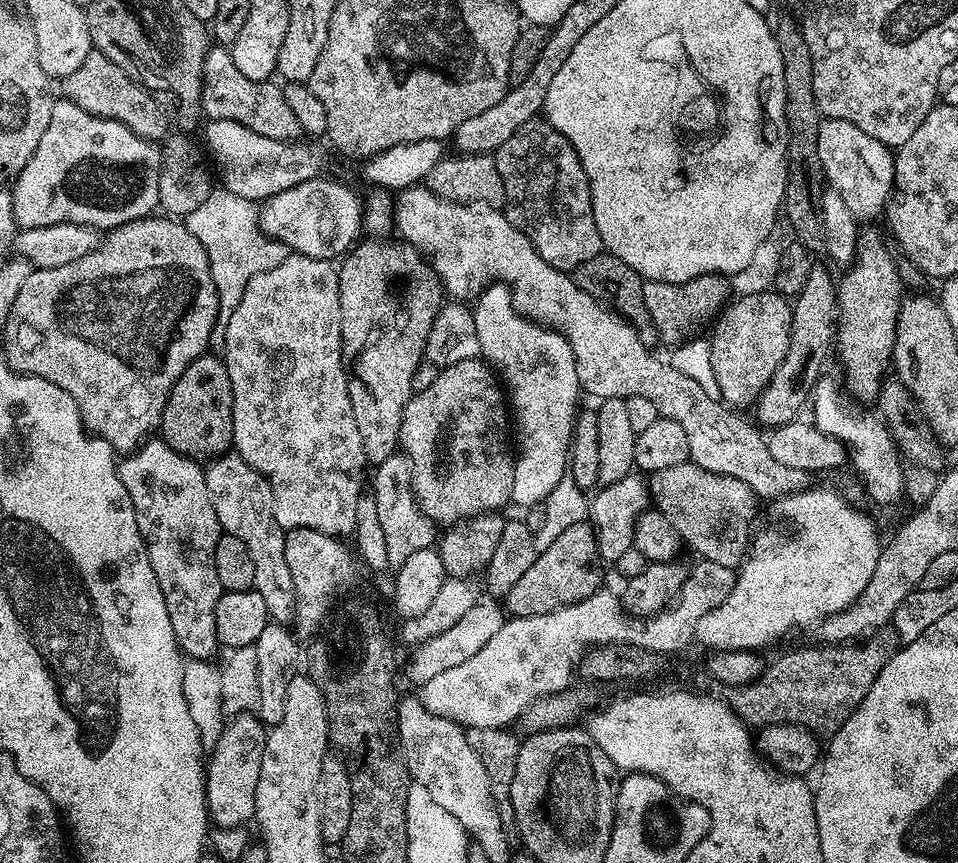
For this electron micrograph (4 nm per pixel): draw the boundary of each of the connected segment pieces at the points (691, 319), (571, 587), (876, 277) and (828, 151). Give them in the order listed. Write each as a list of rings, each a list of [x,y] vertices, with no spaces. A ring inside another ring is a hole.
[[[718,274],[699,276],[688,280],[685,284],[644,280],[642,298],[646,298],[646,310],[650,310],[650,318],[656,327],[657,337],[663,343],[665,340],[670,344],[669,346],[679,345],[695,324],[702,323],[707,316],[714,315],[716,311],[719,313],[729,303],[730,297],[733,295],[732,283],[733,281],[729,277]]]
[[[591,523],[575,524],[570,530],[562,530],[546,550],[536,553],[534,566],[522,574],[522,579],[515,584],[506,597],[506,612],[509,617],[533,616],[546,614],[560,608],[563,604],[573,604],[590,594],[601,591],[600,551],[596,541],[596,532]]]
[[[872,226],[861,227],[856,242],[856,261],[843,276],[844,281],[841,279],[838,284],[834,352],[840,355],[840,368],[844,371],[842,384],[847,395],[856,402],[872,402],[890,372],[902,299],[896,260]]]
[[[821,119],[818,126],[818,155],[822,158],[822,170],[825,181],[846,201],[846,206],[856,215],[857,221],[872,222],[875,216],[885,215],[889,199],[894,191],[896,182],[896,158],[893,149],[878,142],[878,138],[870,138],[870,134],[862,134],[854,122]]]

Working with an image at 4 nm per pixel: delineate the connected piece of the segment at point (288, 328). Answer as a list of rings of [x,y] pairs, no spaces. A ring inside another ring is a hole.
[[[289,254],[274,270],[262,270],[262,274],[254,274],[250,282],[246,282],[246,291],[242,294],[242,302],[230,314],[230,326],[226,326],[226,346],[222,353],[224,364],[228,367],[230,382],[234,390],[234,434],[232,443],[238,453],[258,474],[268,480],[270,490],[274,494],[274,518],[278,518],[278,526],[289,528],[309,528],[324,532],[328,536],[348,538],[356,530],[356,511],[362,502],[360,475],[366,469],[364,451],[362,450],[362,434],[358,434],[358,426],[354,423],[354,410],[350,406],[350,390],[348,379],[344,373],[344,363],[340,353],[340,295],[338,282],[340,273],[337,265],[330,260],[319,260],[299,254]]]

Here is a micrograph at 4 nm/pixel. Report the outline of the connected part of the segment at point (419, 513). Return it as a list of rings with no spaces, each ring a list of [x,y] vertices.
[[[397,454],[386,458],[386,462],[375,465],[372,476],[370,503],[378,506],[378,523],[386,538],[386,558],[389,569],[395,570],[414,554],[414,550],[431,548],[437,543],[438,528],[428,515],[420,509],[412,492],[412,464],[407,456]]]

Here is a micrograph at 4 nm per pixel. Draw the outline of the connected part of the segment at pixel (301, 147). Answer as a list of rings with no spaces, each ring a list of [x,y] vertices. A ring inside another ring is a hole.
[[[208,120],[205,125],[202,144],[214,165],[215,175],[219,183],[220,180],[224,183],[223,191],[238,194],[238,198],[263,202],[275,192],[290,190],[290,186],[321,175],[324,156],[312,144],[262,138],[262,134],[254,134],[254,130],[246,130],[246,126],[229,120]]]

